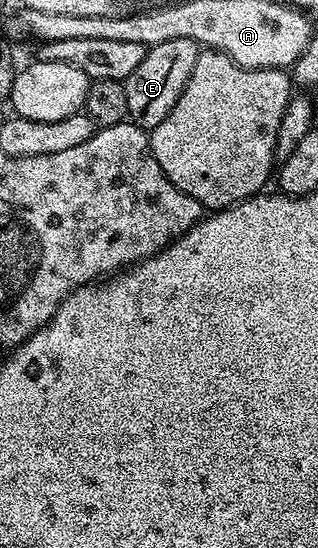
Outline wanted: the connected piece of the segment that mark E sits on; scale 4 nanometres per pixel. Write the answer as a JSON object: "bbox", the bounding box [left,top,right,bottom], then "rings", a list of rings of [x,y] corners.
{"bbox":[122,38,201,129],"rings":[[[192,38],[164,40],[149,46],[142,57],[142,65],[138,65],[138,69],[134,69],[134,73],[130,73],[130,77],[122,83],[122,103],[127,118],[145,129],[159,125],[168,116],[170,109],[174,109],[200,53],[201,48]]]}

